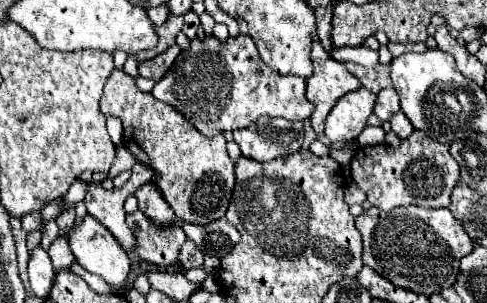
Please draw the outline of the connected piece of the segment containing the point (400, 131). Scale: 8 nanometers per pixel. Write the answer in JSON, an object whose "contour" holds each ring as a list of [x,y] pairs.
{"contour":[[[400,110],[392,120],[390,120],[390,126],[392,126],[392,130],[400,136],[400,138],[408,138],[414,130],[412,130],[412,124],[408,122],[408,118],[406,118],[406,114]]]}

